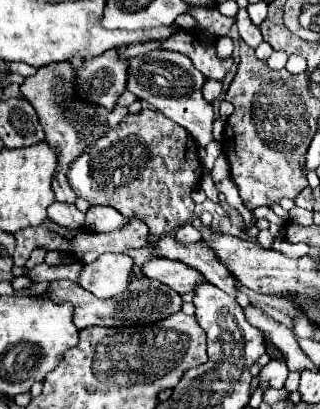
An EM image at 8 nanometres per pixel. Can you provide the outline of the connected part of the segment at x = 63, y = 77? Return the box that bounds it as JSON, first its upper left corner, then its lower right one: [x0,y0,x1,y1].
[20,62,128,204]

